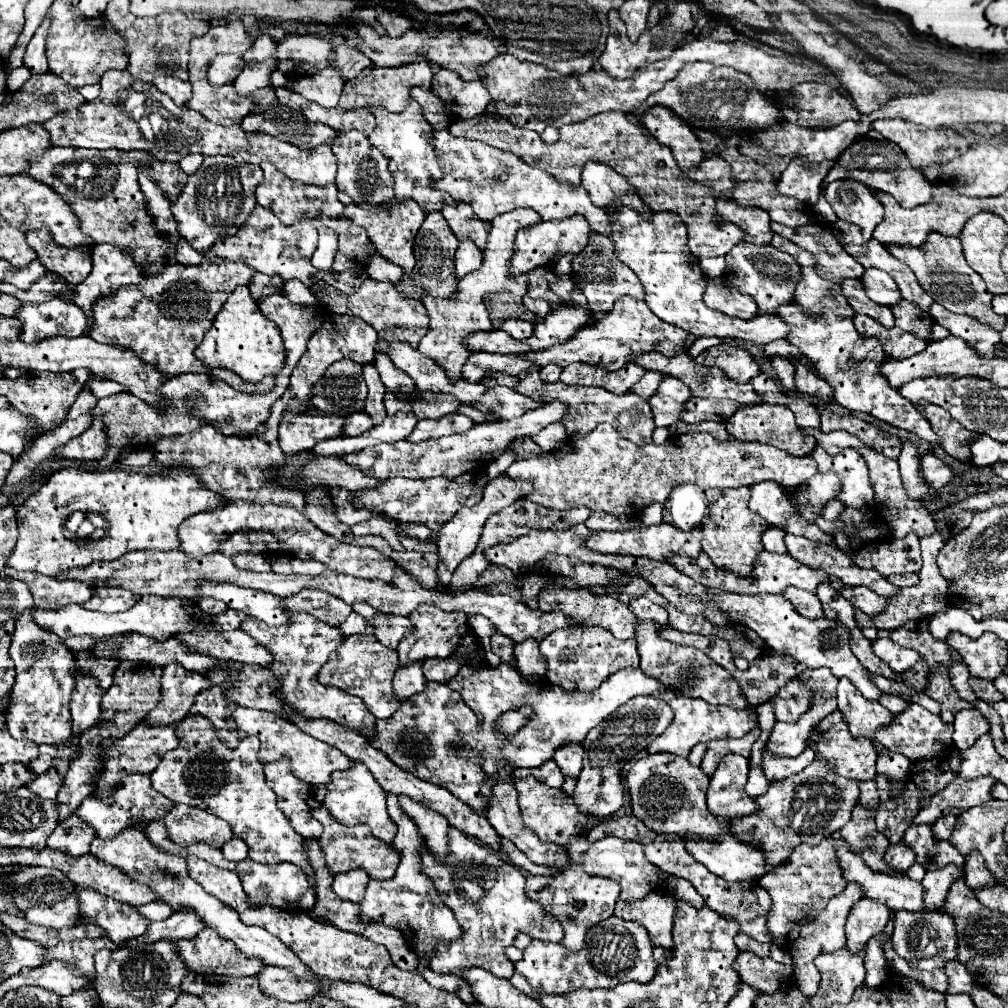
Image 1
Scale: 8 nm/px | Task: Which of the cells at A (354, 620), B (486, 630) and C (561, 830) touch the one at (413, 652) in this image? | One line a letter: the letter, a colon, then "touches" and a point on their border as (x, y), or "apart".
A: apart
B: touches (468, 623)
C: apart

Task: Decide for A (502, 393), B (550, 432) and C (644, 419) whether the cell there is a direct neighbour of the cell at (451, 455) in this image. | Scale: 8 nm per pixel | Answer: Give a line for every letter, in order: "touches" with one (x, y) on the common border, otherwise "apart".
A: touches (521, 415)
B: touches (544, 427)
C: touches (561, 402)

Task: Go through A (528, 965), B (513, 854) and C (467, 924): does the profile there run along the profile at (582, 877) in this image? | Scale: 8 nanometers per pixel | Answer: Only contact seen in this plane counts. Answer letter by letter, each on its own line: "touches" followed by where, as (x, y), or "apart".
A: touches (584, 935)
B: touches (542, 874)
C: touches (544, 908)

